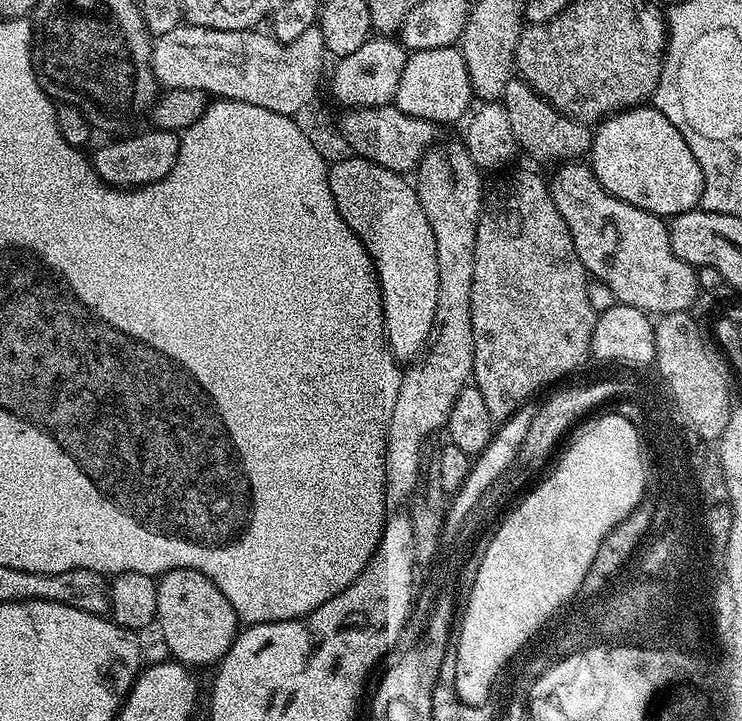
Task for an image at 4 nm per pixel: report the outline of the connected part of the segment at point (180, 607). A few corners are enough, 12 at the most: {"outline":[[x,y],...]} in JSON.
{"outline":[[198,570],[159,577],[171,659],[219,665],[238,635],[226,594]]}

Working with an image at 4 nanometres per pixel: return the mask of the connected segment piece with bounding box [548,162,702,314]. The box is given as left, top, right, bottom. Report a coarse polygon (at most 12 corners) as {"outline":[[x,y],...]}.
{"outline":[[587,163],[548,180],[589,277],[649,314],[687,312],[697,269],[661,217]]}

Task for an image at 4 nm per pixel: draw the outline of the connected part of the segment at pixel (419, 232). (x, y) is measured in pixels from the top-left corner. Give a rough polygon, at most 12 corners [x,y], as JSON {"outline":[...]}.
{"outline":[[355,154],[334,206],[376,268],[388,349],[411,362],[438,310],[438,246],[415,187]]}

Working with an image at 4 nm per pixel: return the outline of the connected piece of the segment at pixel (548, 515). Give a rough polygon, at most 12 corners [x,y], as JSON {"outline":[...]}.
{"outline":[[627,415],[590,421],[490,536],[454,640],[464,700],[580,584],[638,498]]}

